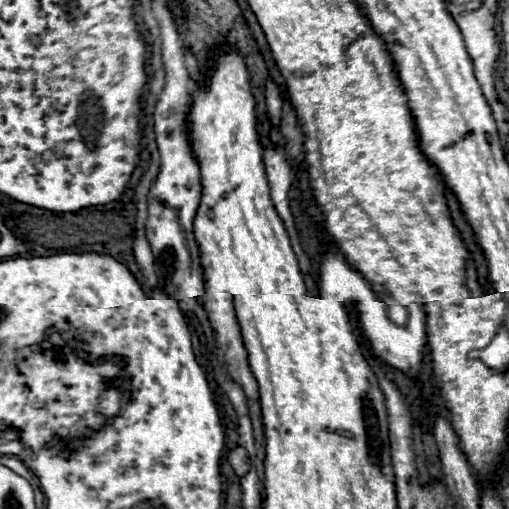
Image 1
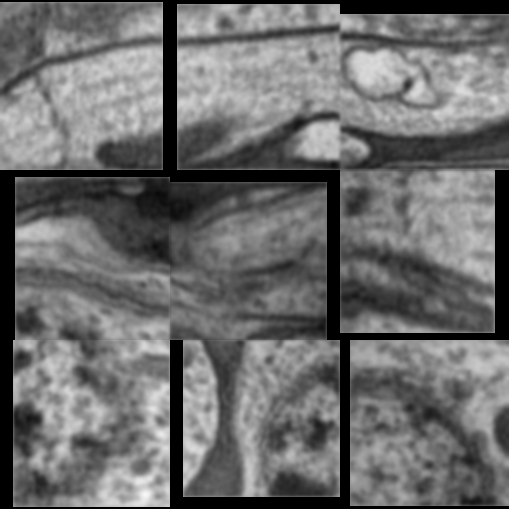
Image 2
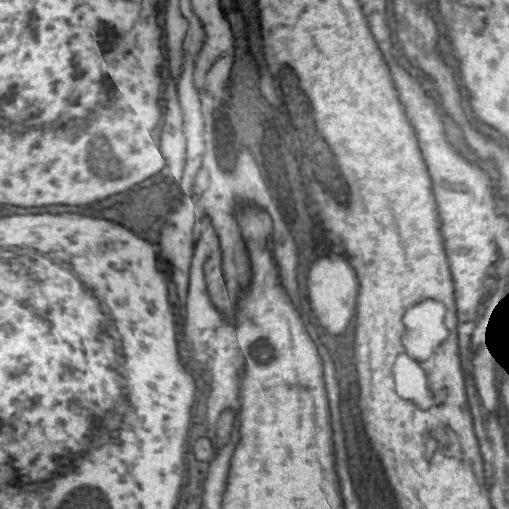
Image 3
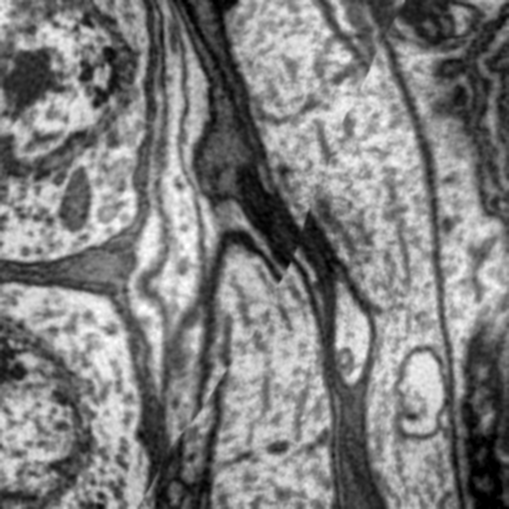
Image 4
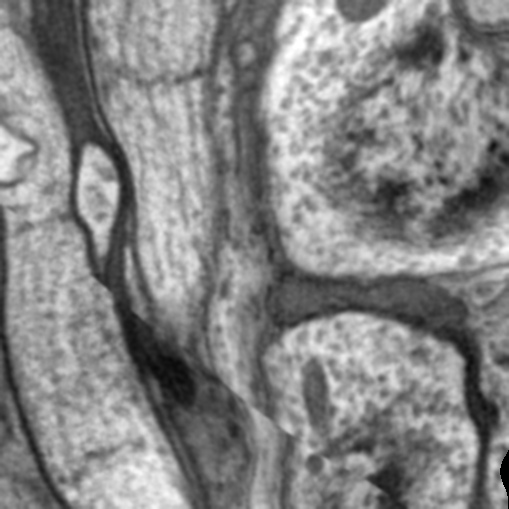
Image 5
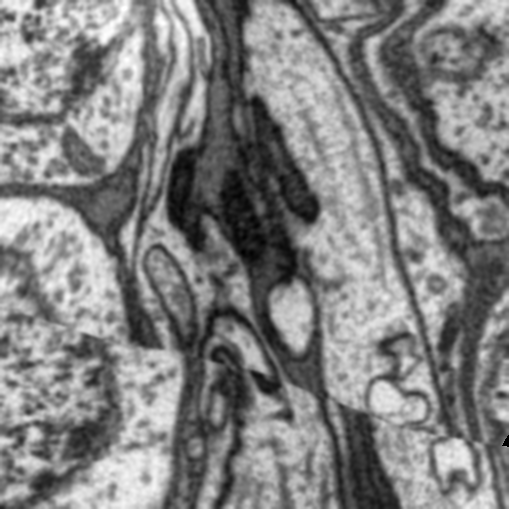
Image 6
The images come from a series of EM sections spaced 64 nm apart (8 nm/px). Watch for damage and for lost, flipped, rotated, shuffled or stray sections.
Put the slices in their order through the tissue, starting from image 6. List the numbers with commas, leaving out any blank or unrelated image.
6, 3, 2, 4, 5, 1

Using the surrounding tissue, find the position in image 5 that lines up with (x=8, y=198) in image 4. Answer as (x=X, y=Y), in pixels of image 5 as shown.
(x=377, y=386)

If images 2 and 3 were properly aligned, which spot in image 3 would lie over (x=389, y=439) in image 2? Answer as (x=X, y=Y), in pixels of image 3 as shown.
(x=58, y=382)

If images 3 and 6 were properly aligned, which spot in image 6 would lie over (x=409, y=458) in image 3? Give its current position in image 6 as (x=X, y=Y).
(x=419, y=475)

